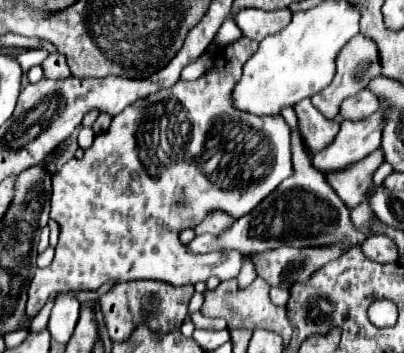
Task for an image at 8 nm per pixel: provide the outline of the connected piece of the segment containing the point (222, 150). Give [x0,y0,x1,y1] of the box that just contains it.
[26,37,347,317]

